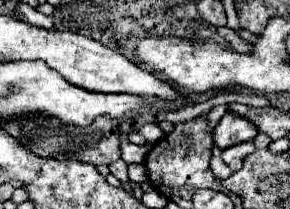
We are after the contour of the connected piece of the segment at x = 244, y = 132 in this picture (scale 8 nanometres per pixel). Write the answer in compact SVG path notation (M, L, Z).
M225 113L213 131L213 143L223 151L227 147L251 141L255 135L257 135L257 129L253 123L245 121L235 113Z

